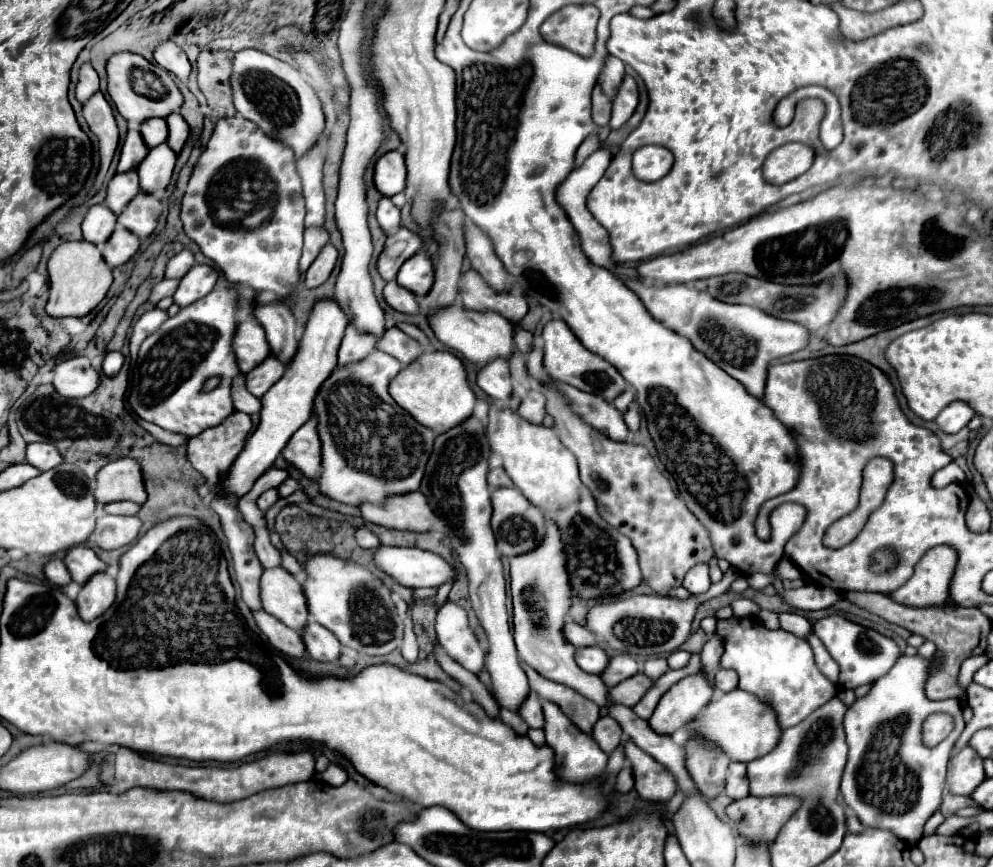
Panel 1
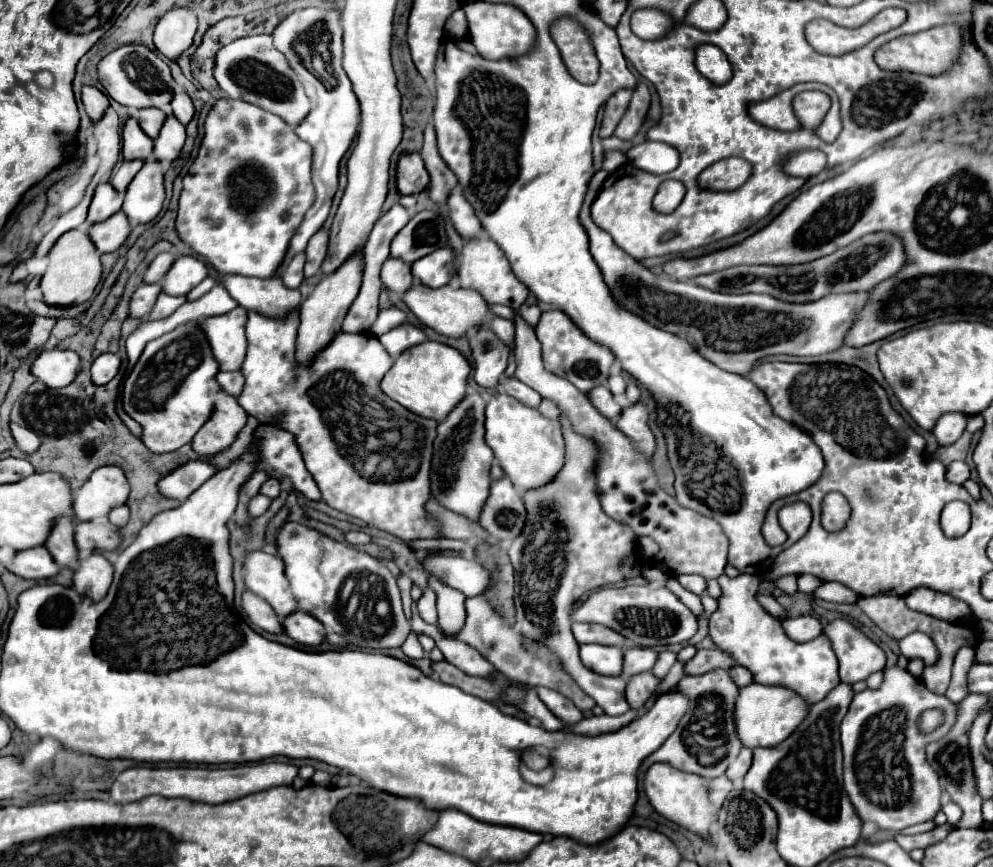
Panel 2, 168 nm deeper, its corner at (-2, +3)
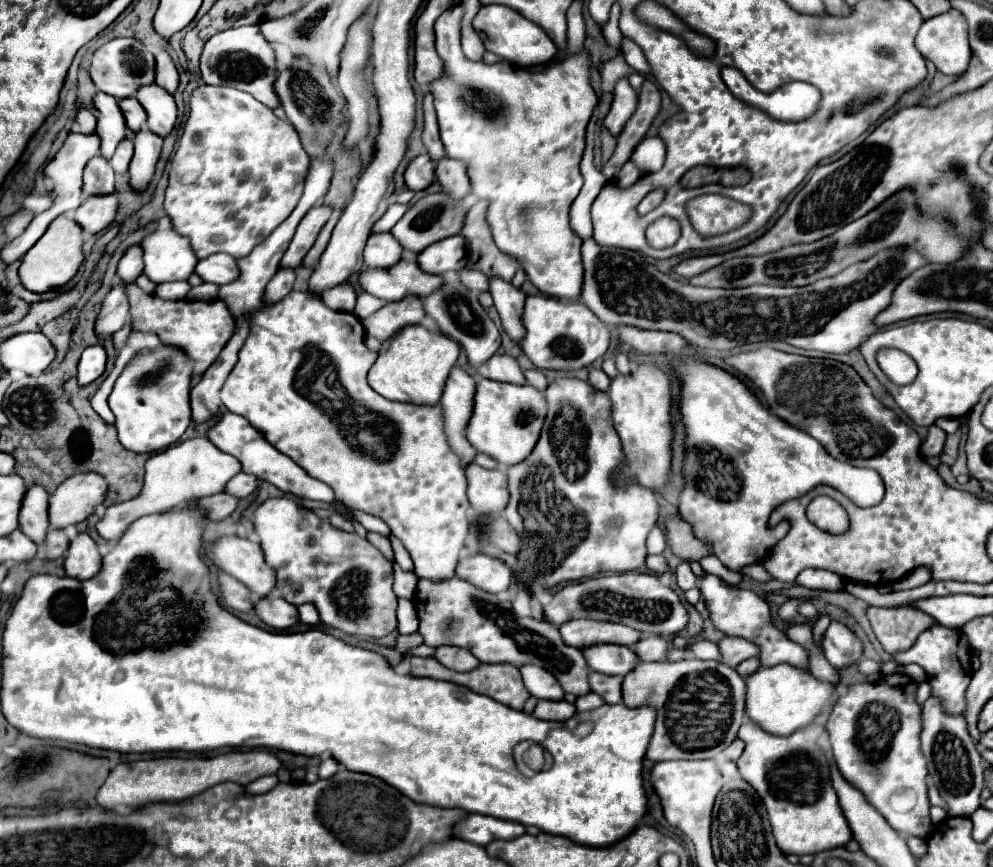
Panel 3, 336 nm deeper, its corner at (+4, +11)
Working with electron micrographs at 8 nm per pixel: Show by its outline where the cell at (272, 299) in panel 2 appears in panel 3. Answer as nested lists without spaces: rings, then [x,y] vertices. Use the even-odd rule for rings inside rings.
[[[216,254],[200,260],[194,270],[204,282],[212,284],[228,284],[240,276],[240,270],[236,268],[236,260],[228,254]]]

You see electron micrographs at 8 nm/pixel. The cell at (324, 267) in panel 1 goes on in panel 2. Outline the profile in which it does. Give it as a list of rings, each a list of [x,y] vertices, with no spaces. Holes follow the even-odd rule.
[[[320,228],[308,242],[306,246],[306,264],[304,264],[304,276],[306,278],[312,278],[320,266],[322,266],[322,260],[326,256],[326,250],[328,250],[328,232],[324,228]]]

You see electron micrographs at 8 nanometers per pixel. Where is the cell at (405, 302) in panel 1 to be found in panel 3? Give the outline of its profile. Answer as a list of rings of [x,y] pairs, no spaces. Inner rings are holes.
[[[390,232],[372,234],[368,238],[364,250],[364,264],[368,268],[392,268],[392,264],[396,264],[396,260],[400,258],[402,258],[402,246]]]

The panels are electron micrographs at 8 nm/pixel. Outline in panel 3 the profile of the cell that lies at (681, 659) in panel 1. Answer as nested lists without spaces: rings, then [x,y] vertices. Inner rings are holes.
[[[700,640],[700,642],[692,642],[688,644],[690,652],[694,658],[700,658],[700,660],[720,660],[720,654],[718,654],[718,646],[714,642],[708,642],[708,640]]]

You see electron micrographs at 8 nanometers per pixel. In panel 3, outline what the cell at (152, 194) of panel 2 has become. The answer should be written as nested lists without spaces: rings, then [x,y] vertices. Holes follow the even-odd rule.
[[[142,128],[140,132],[134,134],[134,158],[130,162],[130,188],[134,192],[144,192],[152,178],[154,178],[154,170],[156,170],[156,162],[162,150],[162,138],[156,136],[154,132]]]

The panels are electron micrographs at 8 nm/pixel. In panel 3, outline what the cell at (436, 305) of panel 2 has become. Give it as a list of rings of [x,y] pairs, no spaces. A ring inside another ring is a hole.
[[[400,260],[390,270],[364,270],[358,280],[360,288],[368,294],[382,298],[386,302],[404,300],[404,296],[420,296],[426,298],[440,284],[444,284],[442,276],[432,276],[420,270],[416,260]]]

